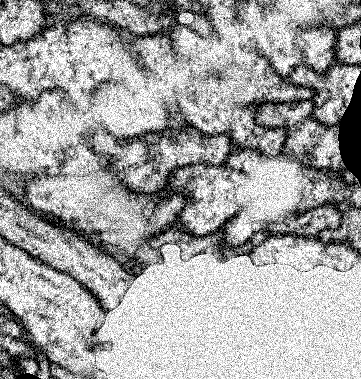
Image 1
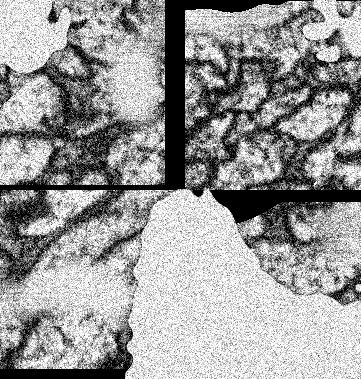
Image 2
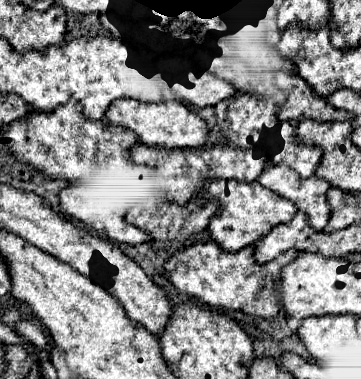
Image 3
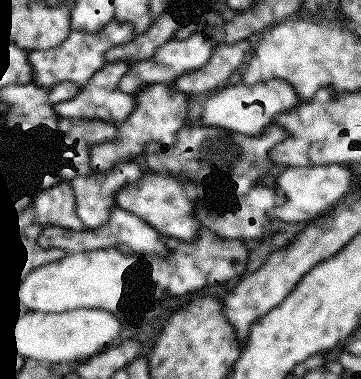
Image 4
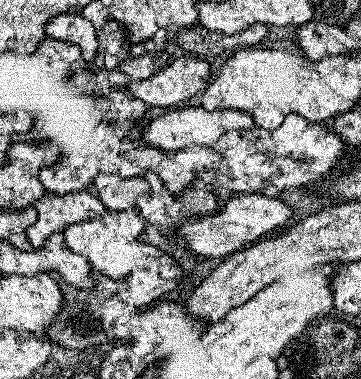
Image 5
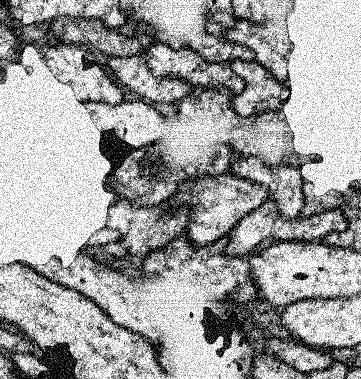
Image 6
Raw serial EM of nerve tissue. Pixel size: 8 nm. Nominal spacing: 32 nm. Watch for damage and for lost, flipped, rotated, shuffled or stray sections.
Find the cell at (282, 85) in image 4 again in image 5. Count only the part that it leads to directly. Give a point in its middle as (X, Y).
(179, 130)

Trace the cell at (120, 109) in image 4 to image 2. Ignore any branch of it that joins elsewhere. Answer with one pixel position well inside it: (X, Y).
(209, 144)

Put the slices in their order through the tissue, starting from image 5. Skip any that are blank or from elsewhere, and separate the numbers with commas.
5, 2, 3, 1, 6, 4

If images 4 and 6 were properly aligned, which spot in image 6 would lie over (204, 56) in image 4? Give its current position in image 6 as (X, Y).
(153, 68)

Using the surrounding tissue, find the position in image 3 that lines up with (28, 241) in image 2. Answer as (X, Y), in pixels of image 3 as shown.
(149, 249)

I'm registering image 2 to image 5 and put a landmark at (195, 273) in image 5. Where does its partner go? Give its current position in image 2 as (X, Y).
(21, 260)

